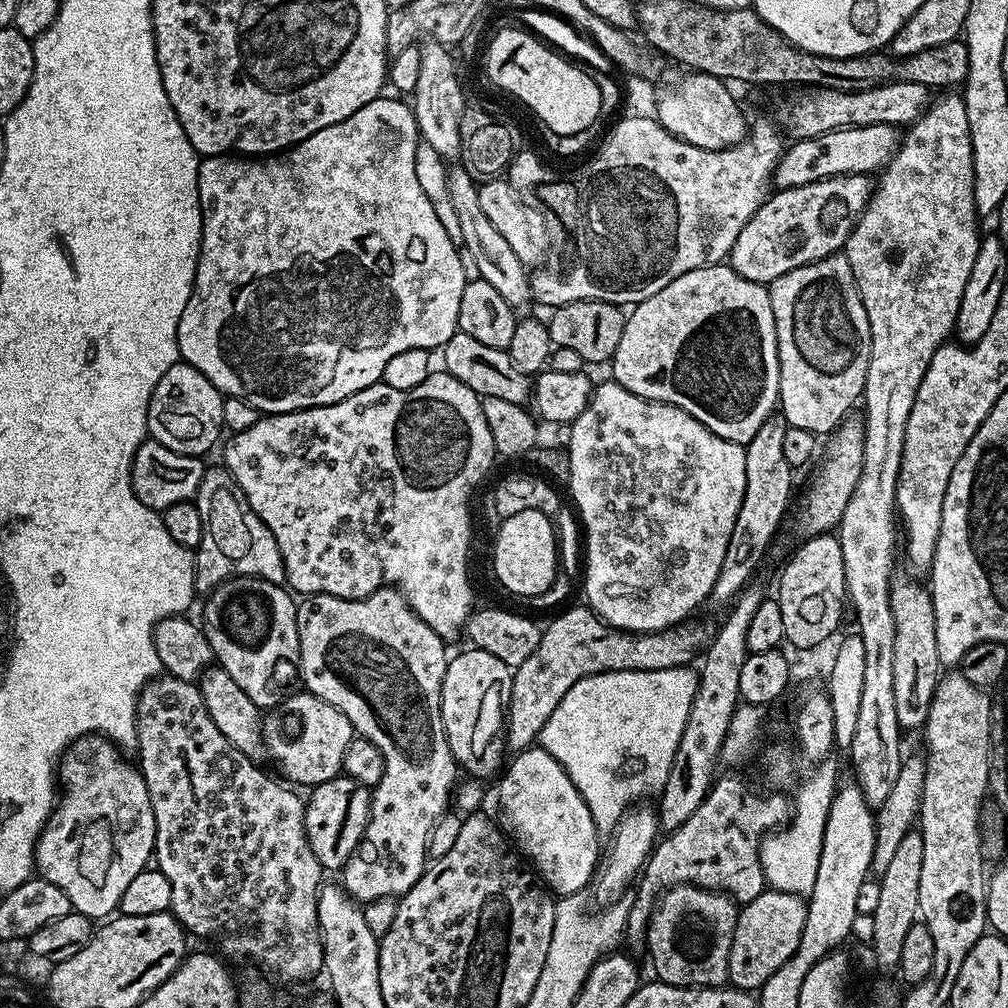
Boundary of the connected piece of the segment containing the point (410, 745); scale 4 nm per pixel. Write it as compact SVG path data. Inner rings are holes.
M380 588L374 594L370 594L361 600L347 600L330 594L304 596L296 605L296 625L298 626L298 642L300 643L298 665L300 664L300 672L304 675L303 687L320 700L324 700L330 706L337 708L350 721L353 729L359 735L365 736L367 740L374 742L374 746L378 746L378 750L384 759L382 778L370 792L372 805L366 822L366 830L362 834L362 838L352 856L344 863L343 869L338 876L339 883L344 891L357 902L384 900L387 896L399 898L404 893L409 892L418 882L420 875L424 873L426 861L429 859L428 835L431 834L432 827L436 824L436 819L447 810L448 804L450 808L450 801L453 799L454 789L458 784L458 779L456 780L458 765L452 756L450 746L446 742L446 734L442 726L442 710L440 709L442 678L446 674L446 666L450 659L449 653L444 653L446 642L437 632L430 630L430 626L426 626L426 622L422 622L422 618L418 618L418 614L414 614L414 610L408 604L406 597L396 591L395 588Z

